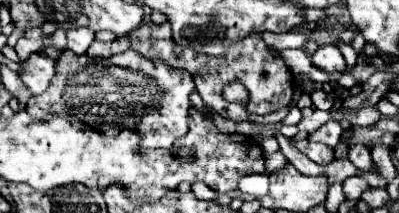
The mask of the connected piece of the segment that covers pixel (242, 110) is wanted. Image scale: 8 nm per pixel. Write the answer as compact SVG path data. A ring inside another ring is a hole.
M144 23L140 29L132 31L128 37L118 37L114 43L110 43L108 47L104 47L104 51L100 53L100 57L110 57L110 55L122 53L126 49L138 49L144 57L162 59L162 61L166 61L172 67L180 67L180 69L192 73L192 77L196 77L198 93L204 99L204 103L210 105L220 115L224 115L226 119L232 119L236 123L246 121L248 113L268 115L268 113L272 113L272 111L276 111L280 107L290 105L292 95L294 95L294 75L286 67L286 63L282 61L280 53L274 51L274 49L270 49L270 47L266 47L266 43L262 41L262 35L260 33L252 33L252 37L246 37L244 41L238 41L236 45L232 45L220 57L200 55L194 49L182 47L182 45L174 43L174 39L172 39L170 33L172 31L170 31L170 25L168 23L164 23L164 25ZM234 81L240 81L242 85L246 85L246 89L250 93L250 101L246 105L228 103L228 101L222 99L224 85L226 83L234 83Z

